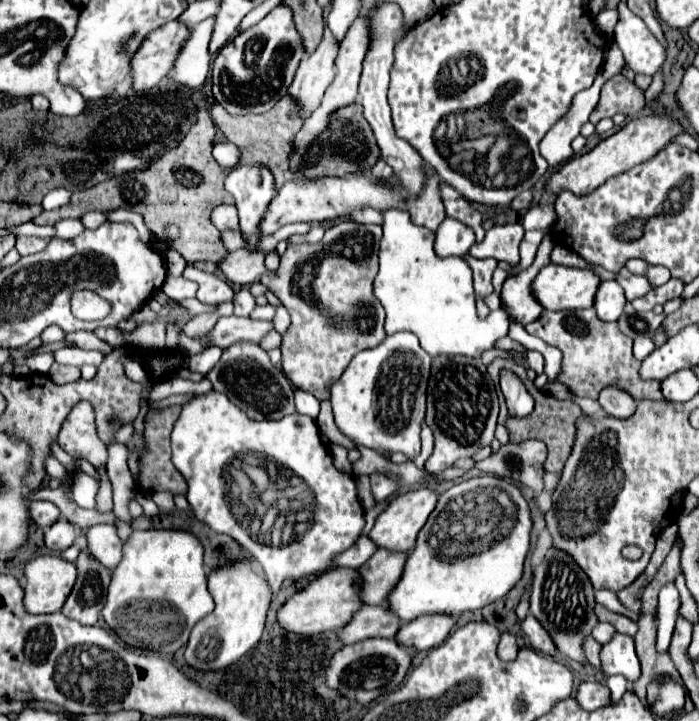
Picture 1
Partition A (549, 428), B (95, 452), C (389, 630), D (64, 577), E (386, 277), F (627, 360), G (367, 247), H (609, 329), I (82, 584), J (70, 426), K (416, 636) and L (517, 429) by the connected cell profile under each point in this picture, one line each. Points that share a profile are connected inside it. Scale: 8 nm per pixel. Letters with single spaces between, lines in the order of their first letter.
A L
B J
C
D
E
F H
G
I
K

